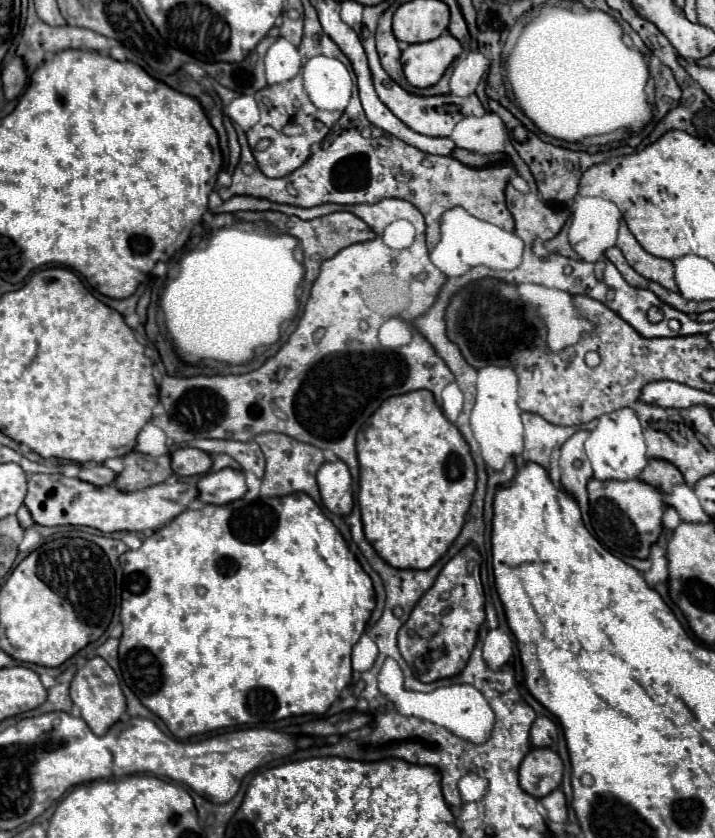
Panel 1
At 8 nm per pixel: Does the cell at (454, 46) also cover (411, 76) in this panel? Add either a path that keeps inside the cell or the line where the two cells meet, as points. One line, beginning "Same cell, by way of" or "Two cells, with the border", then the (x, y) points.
Same cell, by way of (430, 60)

